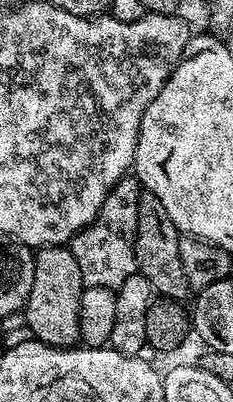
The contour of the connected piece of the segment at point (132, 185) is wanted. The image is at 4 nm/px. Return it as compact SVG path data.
M136 176L120 177L111 187L107 199L103 199L105 217L111 219L111 233L95 233L94 221L86 229L81 229L69 242L67 248L75 255L75 263L79 263L79 275L84 287L107 287L116 291L122 283L135 272L138 272L135 255L135 235L139 219L139 199L142 195L140 181Z

